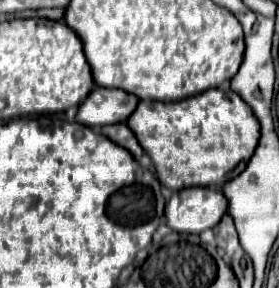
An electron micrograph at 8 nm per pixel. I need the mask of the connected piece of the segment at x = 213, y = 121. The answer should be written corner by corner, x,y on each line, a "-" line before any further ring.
227,87
207,89
205,93
181,101
169,101
169,103
153,101
153,99
139,101
137,109
129,115
127,123
129,129
135,133
139,145
151,157
159,183
171,191
181,191
193,185
217,187
223,181
231,179
235,173
239,175
245,169
247,161
251,159
259,141
259,121
255,119
249,105
235,91

